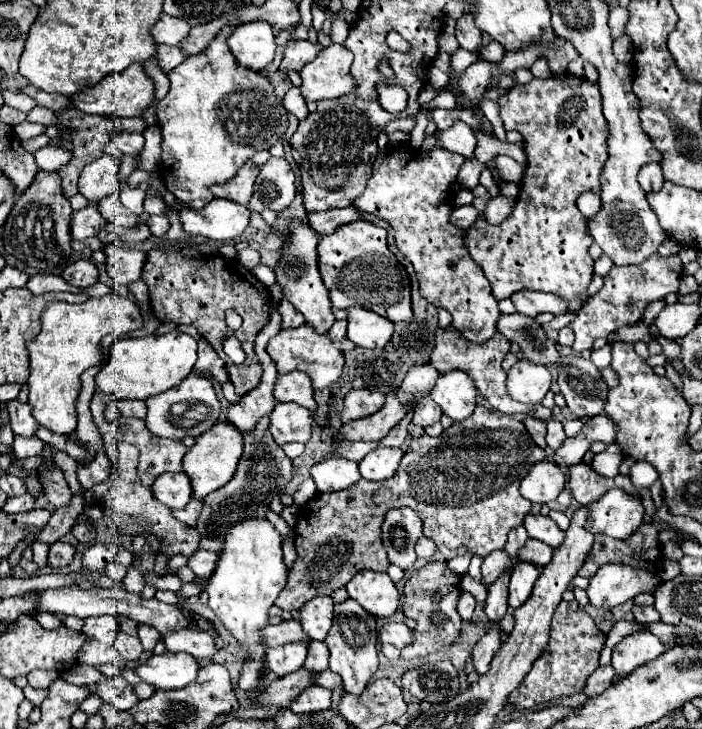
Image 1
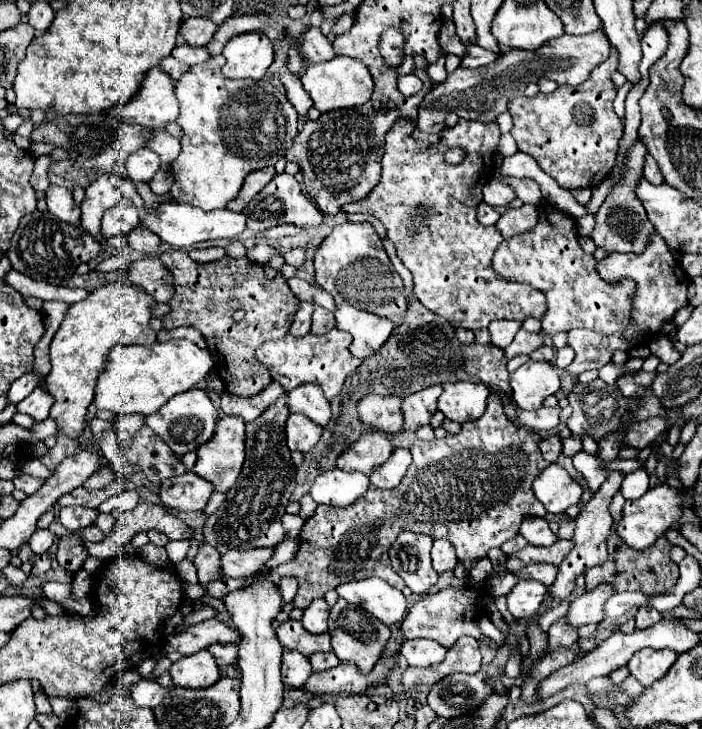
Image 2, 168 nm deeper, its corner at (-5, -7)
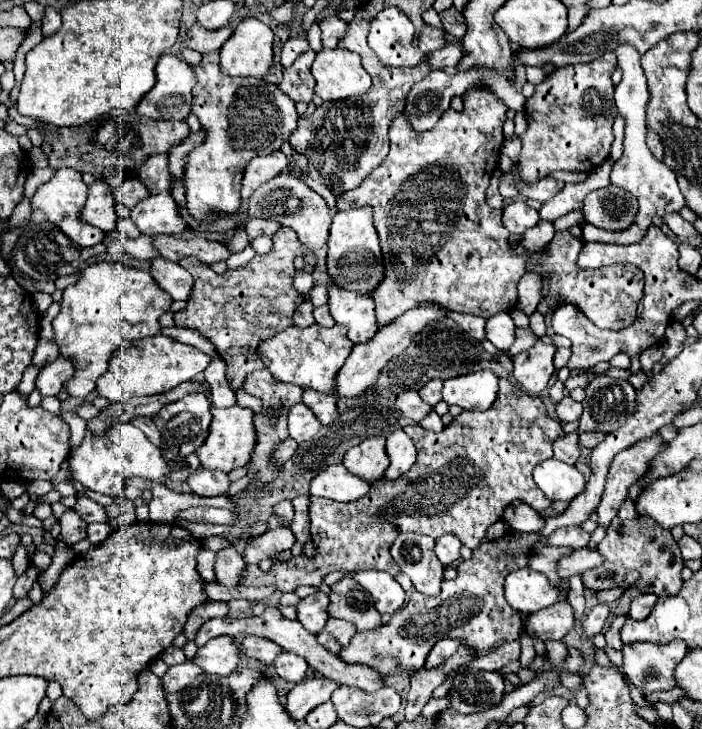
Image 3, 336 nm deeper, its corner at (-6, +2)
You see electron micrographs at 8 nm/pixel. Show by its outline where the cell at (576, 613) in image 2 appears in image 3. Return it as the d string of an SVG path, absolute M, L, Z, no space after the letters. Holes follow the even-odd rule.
M556 602L554 606L528 614L522 624L522 634L548 642L548 640L560 640L572 628L574 628L572 606L568 602Z

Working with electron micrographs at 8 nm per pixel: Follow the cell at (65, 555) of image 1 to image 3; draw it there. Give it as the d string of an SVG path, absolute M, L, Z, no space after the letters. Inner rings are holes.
M66 510L60 518L60 526L62 526L62 540L72 546L80 540L86 538L86 522L74 512L74 510Z

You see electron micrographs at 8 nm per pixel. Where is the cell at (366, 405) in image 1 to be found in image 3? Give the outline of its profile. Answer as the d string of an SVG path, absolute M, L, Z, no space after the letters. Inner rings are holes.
M406 390L406 392L398 394L396 406L402 410L404 416L412 418L414 422L420 422L424 416L428 416L432 412L432 406L424 404L424 400L414 390Z

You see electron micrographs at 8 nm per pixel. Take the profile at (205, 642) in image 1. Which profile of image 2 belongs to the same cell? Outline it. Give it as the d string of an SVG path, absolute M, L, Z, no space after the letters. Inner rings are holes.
M213 643L207 647L207 651L215 657L219 667L229 667L237 659L237 649L233 643Z

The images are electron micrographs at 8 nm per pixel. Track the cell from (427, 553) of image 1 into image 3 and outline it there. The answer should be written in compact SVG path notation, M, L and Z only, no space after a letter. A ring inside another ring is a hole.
M442 536L440 540L436 540L436 556L444 566L452 566L454 562L460 560L460 540L456 536Z

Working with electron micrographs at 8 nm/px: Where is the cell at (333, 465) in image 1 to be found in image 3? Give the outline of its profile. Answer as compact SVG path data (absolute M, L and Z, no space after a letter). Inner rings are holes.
M332 464L322 470L310 484L310 496L322 496L336 502L352 502L364 496L370 484L352 476L344 464Z

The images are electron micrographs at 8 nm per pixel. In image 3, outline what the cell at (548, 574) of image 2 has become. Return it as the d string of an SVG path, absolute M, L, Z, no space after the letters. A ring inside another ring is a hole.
M580 548L568 556L564 556L558 564L558 576L560 578L570 578L574 574L584 574L586 570L592 570L596 566L600 566L604 562L604 558L600 556L598 550L592 548Z

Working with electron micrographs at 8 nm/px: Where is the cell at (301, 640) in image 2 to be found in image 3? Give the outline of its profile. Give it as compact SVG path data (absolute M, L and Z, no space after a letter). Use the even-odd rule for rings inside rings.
M330 618L324 630L330 632L342 646L348 646L352 642L352 638L356 636L356 626L352 622L348 622L348 620L334 620L334 618Z

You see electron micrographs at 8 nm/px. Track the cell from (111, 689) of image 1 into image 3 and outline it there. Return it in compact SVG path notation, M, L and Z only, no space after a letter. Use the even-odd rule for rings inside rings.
M186 660L184 664L178 664L178 666L170 666L168 672L162 676L162 684L166 688L168 694L172 692L180 692L184 690L188 684L192 684L196 680L196 676L202 674L202 668L196 666L194 662Z

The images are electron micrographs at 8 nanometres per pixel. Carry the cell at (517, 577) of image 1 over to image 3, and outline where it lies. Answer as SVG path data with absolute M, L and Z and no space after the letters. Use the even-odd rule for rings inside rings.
M518 568L504 580L506 602L520 614L536 612L568 598L568 588L552 586L550 580L532 568Z

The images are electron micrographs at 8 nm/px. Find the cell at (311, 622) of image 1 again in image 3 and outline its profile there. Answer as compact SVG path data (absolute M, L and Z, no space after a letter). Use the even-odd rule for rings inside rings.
M316 592L312 596L302 598L296 604L296 620L312 634L318 634L328 622L328 596L324 592Z

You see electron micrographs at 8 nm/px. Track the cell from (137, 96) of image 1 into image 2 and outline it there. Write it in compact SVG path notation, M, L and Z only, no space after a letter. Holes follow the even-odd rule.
M153 67L147 71L139 91L127 105L111 107L105 113L131 125L163 127L165 123L175 121L179 115L179 103L175 101L173 87L175 81L167 77L159 67Z

